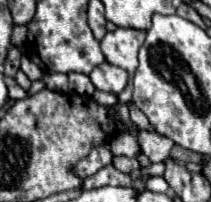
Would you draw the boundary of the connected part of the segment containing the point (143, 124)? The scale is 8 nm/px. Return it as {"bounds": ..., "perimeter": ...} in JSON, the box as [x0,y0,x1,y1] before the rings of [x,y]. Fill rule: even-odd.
{"bounds":[128,102,150,130],"perimeter":[[[128,102],[128,106],[130,106],[130,118],[132,118],[132,122],[134,122],[140,130],[150,130],[148,118],[134,106],[134,102]]]}

